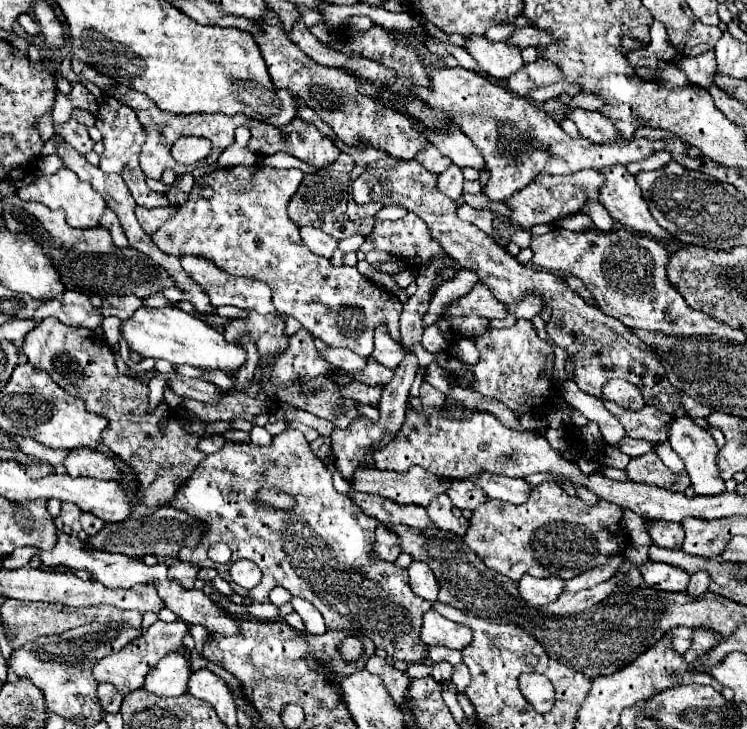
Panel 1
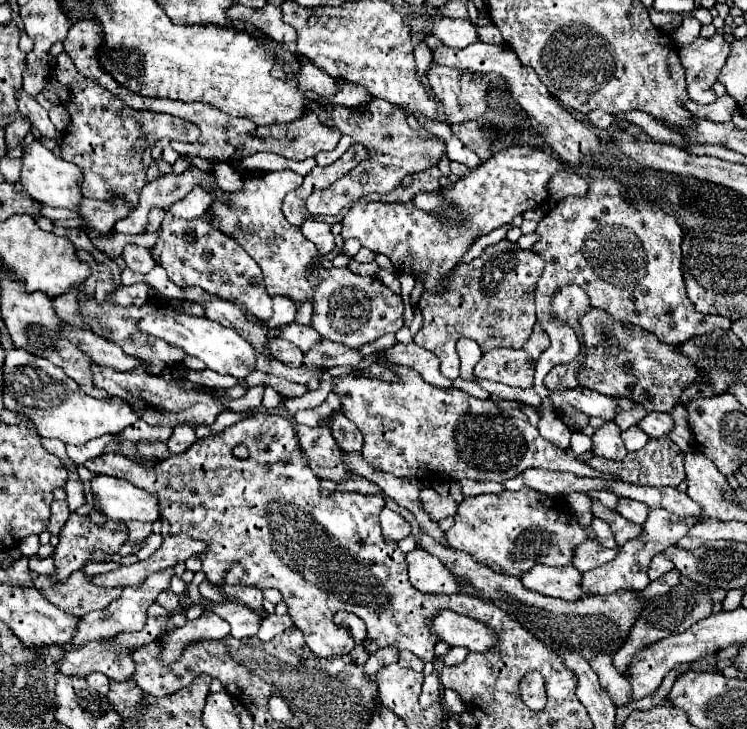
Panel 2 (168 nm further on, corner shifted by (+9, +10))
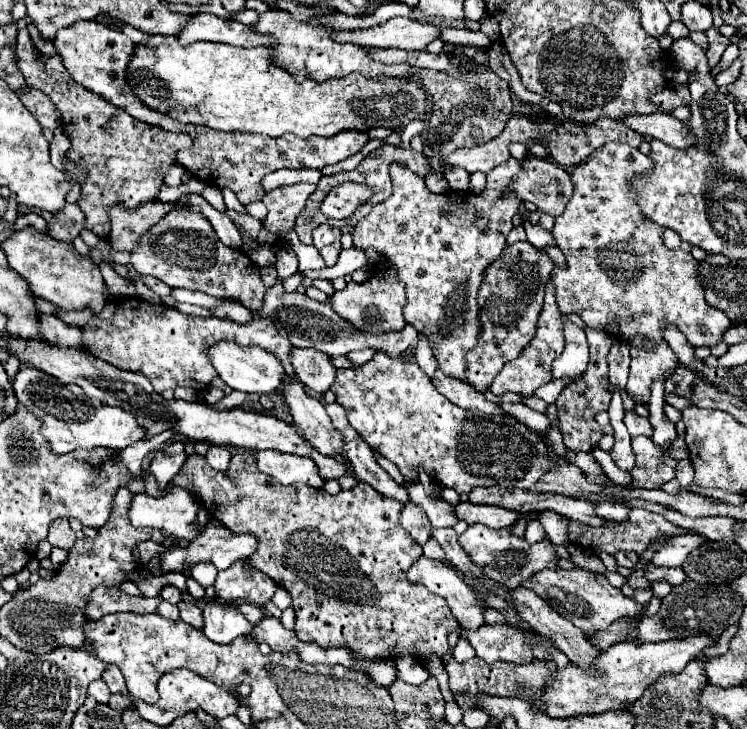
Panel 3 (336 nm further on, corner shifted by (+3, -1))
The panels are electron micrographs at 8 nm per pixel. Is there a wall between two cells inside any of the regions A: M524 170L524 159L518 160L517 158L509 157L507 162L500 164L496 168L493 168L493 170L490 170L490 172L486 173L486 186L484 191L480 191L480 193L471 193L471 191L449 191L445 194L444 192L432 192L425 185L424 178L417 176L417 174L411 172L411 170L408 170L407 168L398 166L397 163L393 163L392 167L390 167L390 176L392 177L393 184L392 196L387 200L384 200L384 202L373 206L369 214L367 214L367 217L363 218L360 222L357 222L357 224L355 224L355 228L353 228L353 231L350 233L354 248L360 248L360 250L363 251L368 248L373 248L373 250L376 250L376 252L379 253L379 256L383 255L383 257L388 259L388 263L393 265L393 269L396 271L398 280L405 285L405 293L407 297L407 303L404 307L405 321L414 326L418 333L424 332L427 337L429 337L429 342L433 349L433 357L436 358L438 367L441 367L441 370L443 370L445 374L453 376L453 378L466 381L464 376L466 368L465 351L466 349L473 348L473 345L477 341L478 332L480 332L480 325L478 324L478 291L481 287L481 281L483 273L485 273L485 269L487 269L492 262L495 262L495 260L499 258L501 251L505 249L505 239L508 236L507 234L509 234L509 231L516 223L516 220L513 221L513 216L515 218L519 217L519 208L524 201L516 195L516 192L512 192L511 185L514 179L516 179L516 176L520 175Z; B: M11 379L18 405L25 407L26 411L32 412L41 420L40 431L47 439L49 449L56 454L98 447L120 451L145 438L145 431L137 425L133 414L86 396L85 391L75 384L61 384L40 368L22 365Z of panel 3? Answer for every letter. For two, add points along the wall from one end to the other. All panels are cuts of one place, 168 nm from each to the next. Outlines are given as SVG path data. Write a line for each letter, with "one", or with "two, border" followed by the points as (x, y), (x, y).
A: one
B: one

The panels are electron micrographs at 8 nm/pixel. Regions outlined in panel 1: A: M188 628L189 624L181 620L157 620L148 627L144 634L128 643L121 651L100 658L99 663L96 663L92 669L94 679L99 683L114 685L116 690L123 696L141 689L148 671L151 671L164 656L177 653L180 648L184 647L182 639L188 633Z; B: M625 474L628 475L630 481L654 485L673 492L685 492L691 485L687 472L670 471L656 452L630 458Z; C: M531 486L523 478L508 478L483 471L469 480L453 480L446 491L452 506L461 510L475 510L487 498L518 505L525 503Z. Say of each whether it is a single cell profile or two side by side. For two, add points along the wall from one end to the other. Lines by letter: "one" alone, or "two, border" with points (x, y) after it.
A: one
B: one
C: two, border (468, 481), (475, 484), (487, 497)

